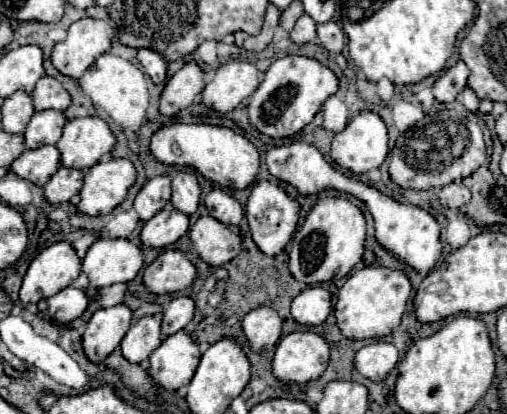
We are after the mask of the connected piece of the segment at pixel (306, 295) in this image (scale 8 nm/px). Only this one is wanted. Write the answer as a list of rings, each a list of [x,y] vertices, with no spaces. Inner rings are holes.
[[[308,286],[302,290],[294,302],[292,302],[292,316],[296,322],[306,324],[306,326],[316,326],[322,324],[328,314],[332,312],[330,304],[330,292],[322,286]]]

